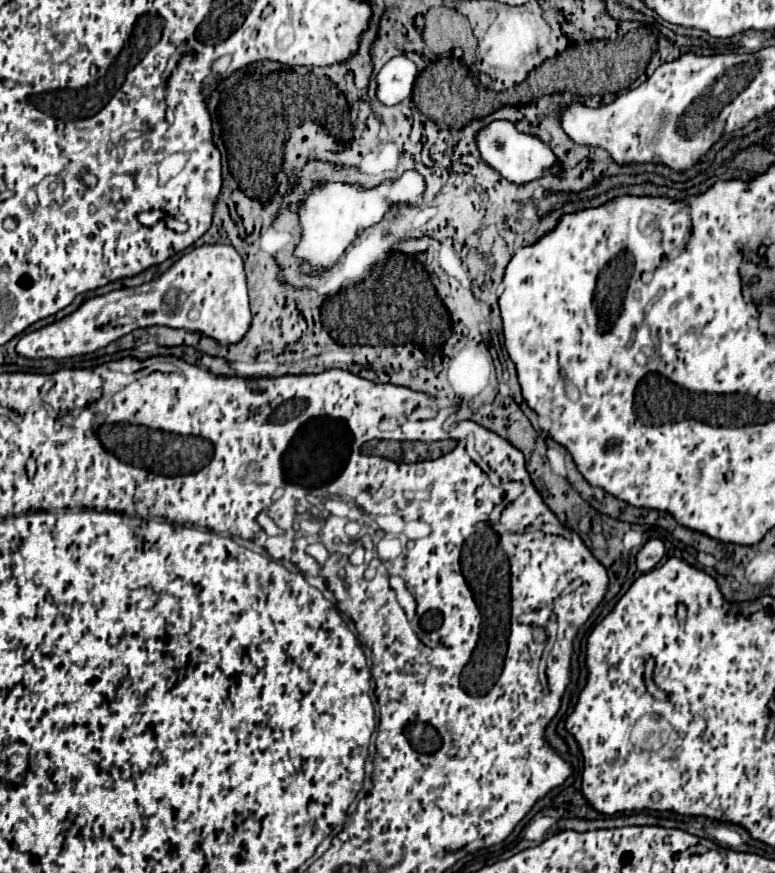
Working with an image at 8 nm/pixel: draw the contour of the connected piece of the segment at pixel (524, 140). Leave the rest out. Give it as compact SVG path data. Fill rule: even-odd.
M493 121L487 129L477 133L477 147L481 151L481 157L489 165L493 165L507 181L515 185L525 185L529 181L541 179L547 170L554 165L561 165L555 153L537 137L519 133L513 123L509 121Z

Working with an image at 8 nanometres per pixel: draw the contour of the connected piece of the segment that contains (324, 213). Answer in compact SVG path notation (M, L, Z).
M415 169L403 171L397 179L385 179L371 189L341 181L323 181L311 185L305 191L305 199L287 207L297 215L301 227L301 241L295 247L295 255L301 259L303 271L313 277L333 269L345 249L357 239L359 231L377 225L393 205L417 205L423 191L425 179Z

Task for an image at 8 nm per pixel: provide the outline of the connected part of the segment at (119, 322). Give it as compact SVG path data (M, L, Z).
M201 245L185 253L163 275L135 289L119 289L87 299L75 313L23 335L17 353L27 359L65 359L93 353L119 337L153 325L187 329L219 345L239 343L251 327L243 259L231 245Z

